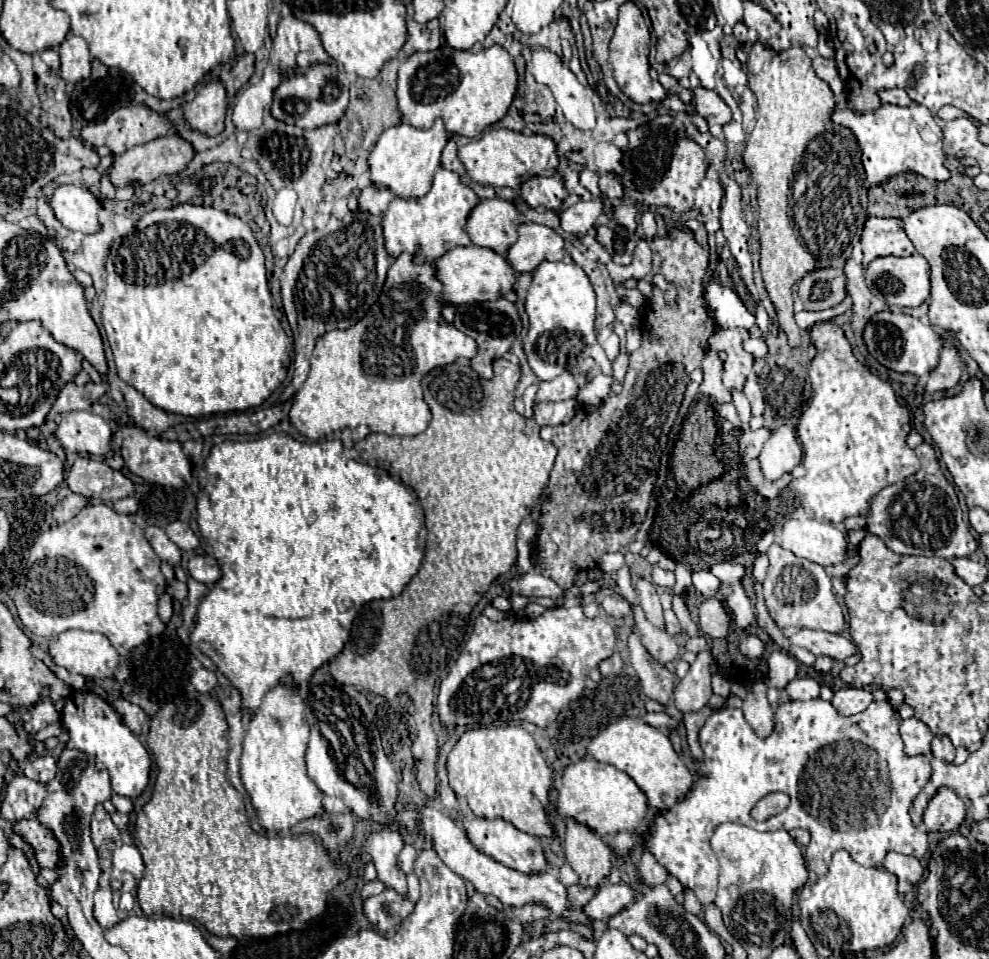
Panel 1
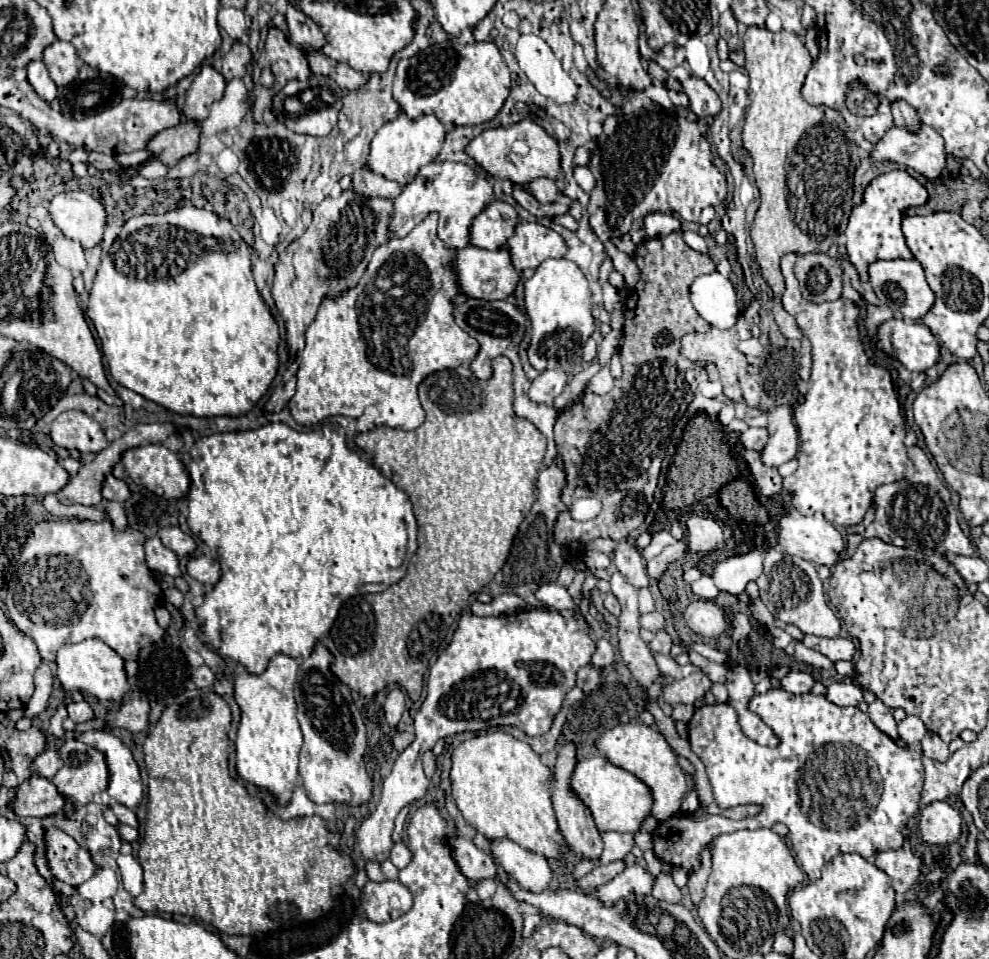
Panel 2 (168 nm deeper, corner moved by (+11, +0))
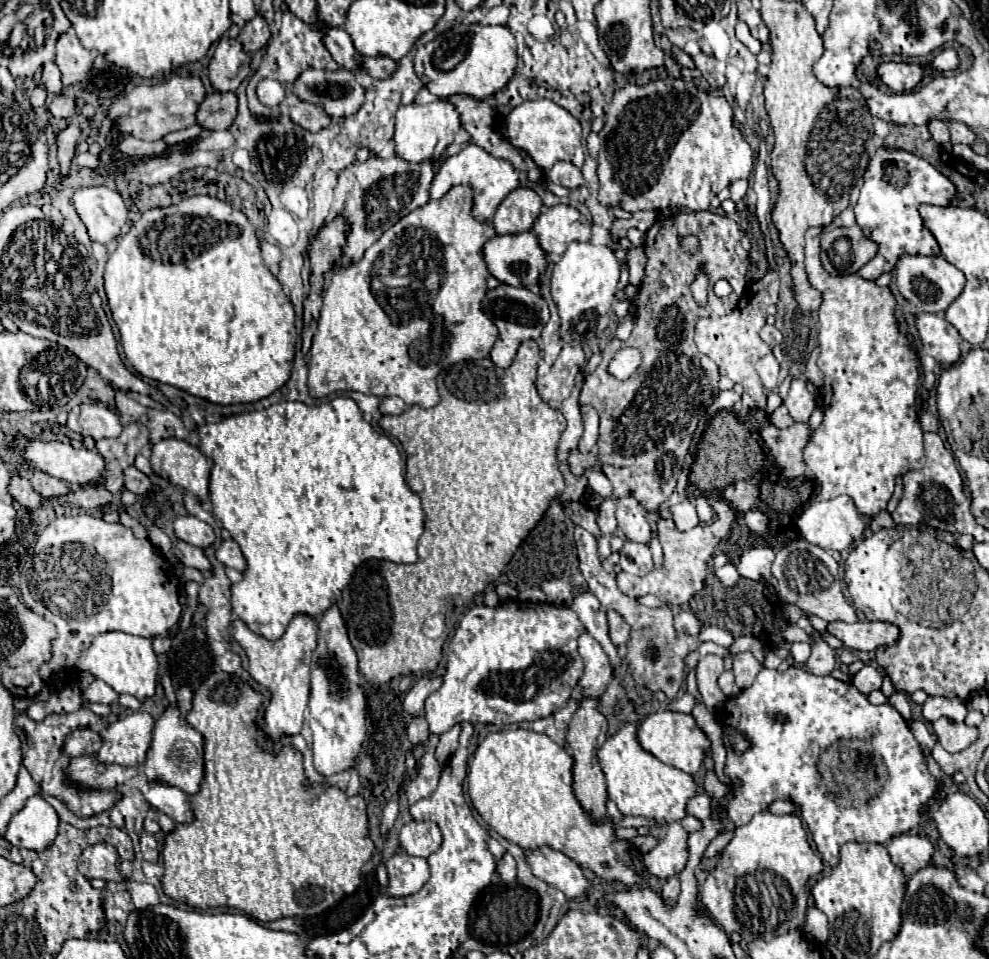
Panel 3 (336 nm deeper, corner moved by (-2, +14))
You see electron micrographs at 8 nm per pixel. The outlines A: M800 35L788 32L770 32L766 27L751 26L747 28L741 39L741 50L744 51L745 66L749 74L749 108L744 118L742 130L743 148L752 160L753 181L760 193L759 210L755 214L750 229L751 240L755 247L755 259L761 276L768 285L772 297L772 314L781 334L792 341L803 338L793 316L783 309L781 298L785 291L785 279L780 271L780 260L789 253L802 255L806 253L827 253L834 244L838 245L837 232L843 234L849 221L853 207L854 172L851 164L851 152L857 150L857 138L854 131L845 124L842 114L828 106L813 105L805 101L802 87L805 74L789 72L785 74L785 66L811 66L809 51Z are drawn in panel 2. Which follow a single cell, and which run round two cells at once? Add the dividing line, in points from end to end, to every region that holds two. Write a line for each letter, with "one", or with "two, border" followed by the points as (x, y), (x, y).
A: one

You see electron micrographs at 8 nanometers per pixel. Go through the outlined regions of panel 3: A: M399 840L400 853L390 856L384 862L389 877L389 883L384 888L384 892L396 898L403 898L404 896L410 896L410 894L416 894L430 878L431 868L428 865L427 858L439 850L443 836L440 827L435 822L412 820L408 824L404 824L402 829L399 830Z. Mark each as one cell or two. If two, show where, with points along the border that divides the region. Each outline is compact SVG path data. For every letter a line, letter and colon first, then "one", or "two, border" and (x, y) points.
A: two, border (401, 850), (410, 855), (426, 858)

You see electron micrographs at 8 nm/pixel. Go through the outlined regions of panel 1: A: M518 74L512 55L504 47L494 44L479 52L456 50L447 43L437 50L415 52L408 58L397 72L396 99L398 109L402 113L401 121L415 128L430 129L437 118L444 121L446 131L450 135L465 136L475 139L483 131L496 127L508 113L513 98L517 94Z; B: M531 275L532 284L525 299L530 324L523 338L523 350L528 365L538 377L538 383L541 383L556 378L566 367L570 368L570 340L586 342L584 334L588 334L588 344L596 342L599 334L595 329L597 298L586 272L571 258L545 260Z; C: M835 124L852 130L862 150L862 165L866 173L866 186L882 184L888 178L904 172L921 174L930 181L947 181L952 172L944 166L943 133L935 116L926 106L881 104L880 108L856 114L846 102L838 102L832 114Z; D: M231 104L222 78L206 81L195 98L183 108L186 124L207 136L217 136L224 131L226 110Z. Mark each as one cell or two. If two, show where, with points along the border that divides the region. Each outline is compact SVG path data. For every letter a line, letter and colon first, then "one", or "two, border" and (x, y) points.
A: one
B: one
C: one
D: one

